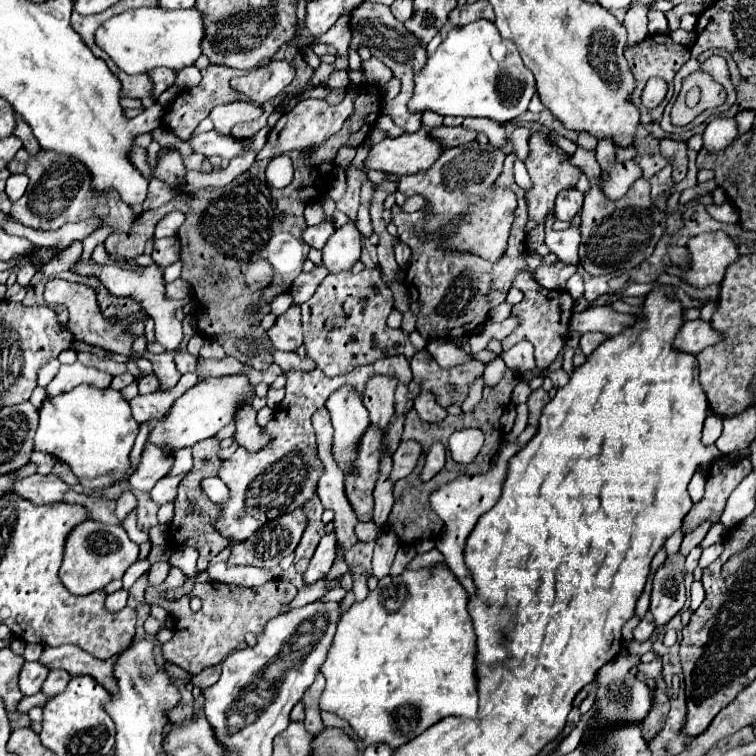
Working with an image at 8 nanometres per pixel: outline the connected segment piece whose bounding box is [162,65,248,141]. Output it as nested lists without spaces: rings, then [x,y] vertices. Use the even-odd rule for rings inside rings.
[[[208,65],[206,69],[202,69],[202,81],[196,85],[196,87],[188,87],[188,89],[182,89],[176,99],[166,107],[166,115],[162,115],[162,123],[174,131],[174,135],[178,135],[182,141],[186,141],[190,137],[190,133],[198,127],[198,123],[210,115],[210,111],[216,107],[216,105],[222,105],[222,103],[234,103],[234,101],[248,101],[242,93],[234,91],[230,87],[230,79],[234,77],[234,71],[232,69],[226,69],[226,67],[218,67],[218,65]]]

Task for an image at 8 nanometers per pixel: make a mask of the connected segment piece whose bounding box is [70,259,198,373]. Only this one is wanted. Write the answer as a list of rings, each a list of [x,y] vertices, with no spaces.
[[[92,259],[90,261],[74,261],[70,265],[70,271],[76,273],[76,275],[82,275],[82,277],[96,277],[112,295],[116,297],[130,297],[134,299],[136,303],[142,305],[142,309],[148,313],[148,317],[154,319],[156,323],[156,339],[158,343],[162,343],[166,347],[166,351],[174,351],[174,361],[176,361],[176,369],[180,373],[196,373],[196,363],[198,363],[198,357],[186,353],[180,343],[184,339],[184,333],[182,333],[182,323],[174,317],[176,309],[178,307],[184,307],[186,301],[174,301],[174,299],[166,299],[166,283],[164,283],[164,271],[158,267],[158,265],[148,265],[144,269],[138,269],[138,271],[132,271],[132,269],[124,269],[124,267],[118,267],[118,265],[100,265],[100,263],[94,263]]]

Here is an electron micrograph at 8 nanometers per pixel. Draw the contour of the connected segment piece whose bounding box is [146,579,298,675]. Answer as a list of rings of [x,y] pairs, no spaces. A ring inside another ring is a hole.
[[[274,579],[262,587],[250,587],[250,589],[240,585],[224,587],[224,583],[208,581],[208,583],[196,583],[190,595],[184,595],[182,599],[176,601],[162,599],[160,589],[152,587],[150,593],[146,593],[146,601],[150,605],[160,605],[168,613],[172,613],[176,633],[168,643],[162,645],[166,661],[196,675],[202,669],[220,663],[228,653],[232,653],[238,647],[238,641],[244,641],[246,631],[258,635],[264,629],[264,625],[278,615],[280,607],[296,597],[296,593],[298,589],[284,579]],[[194,595],[202,599],[202,609],[196,613],[188,605]]]

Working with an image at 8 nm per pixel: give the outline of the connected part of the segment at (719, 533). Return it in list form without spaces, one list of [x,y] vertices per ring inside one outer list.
[[[722,523],[714,524],[710,531],[708,531],[706,537],[699,544],[700,548],[704,550],[705,548],[717,543],[723,542],[724,537],[726,536],[727,529],[722,525]]]

